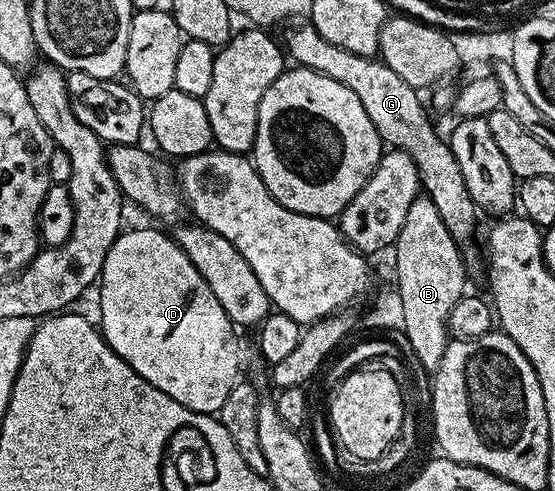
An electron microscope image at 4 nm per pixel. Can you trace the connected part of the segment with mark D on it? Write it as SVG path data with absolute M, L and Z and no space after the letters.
M133 228L130 232L129 229L122 231L117 241L111 246L111 250L107 250L107 258L103 262L99 281L100 288L101 320L99 319L99 331L111 346L111 350L115 350L115 354L119 358L123 358L131 366L131 370L135 370L147 382L151 382L151 386L163 390L163 394L167 394L167 398L175 398L175 402L187 406L187 410L210 414L220 413L227 394L231 394L233 387L239 383L237 371L241 368L241 356L237 353L238 329L235 327L233 319L223 310L223 306L219 306L219 298L215 298L215 294L211 294L211 286L207 286L203 274L199 274L199 270L195 270L191 258L187 258L187 254L183 254L176 239L172 235L164 236L163 233L156 232L153 228Z

